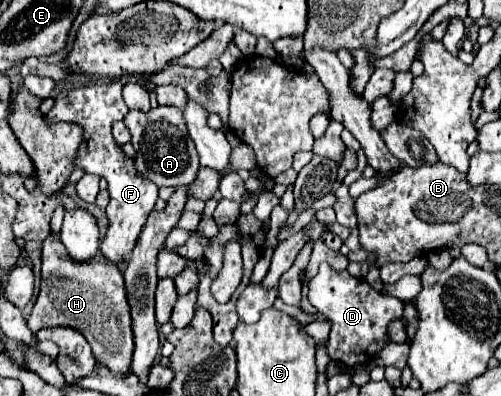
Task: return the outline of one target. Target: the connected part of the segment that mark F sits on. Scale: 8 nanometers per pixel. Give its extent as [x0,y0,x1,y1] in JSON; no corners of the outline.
[46,80,158,266]

